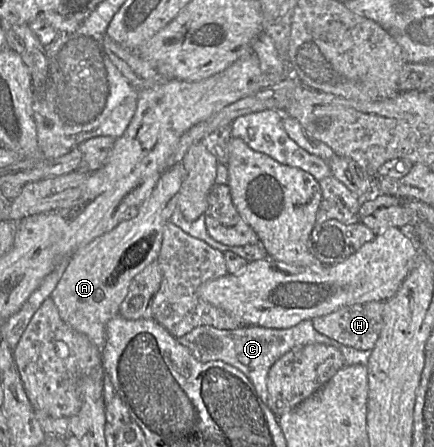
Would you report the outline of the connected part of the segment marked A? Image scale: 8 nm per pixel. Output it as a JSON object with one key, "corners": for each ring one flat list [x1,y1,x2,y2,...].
{"corners":[[181,163,168,167,160,176,149,196,138,206,138,214,131,220,121,221,111,231,100,235,85,246,79,248,65,261,61,277,50,295,62,320,74,330,85,334,92,343,101,349,105,342,107,323,119,314,120,305,125,299,133,278,147,265,157,261,163,229,177,208,178,196,185,170]]}

